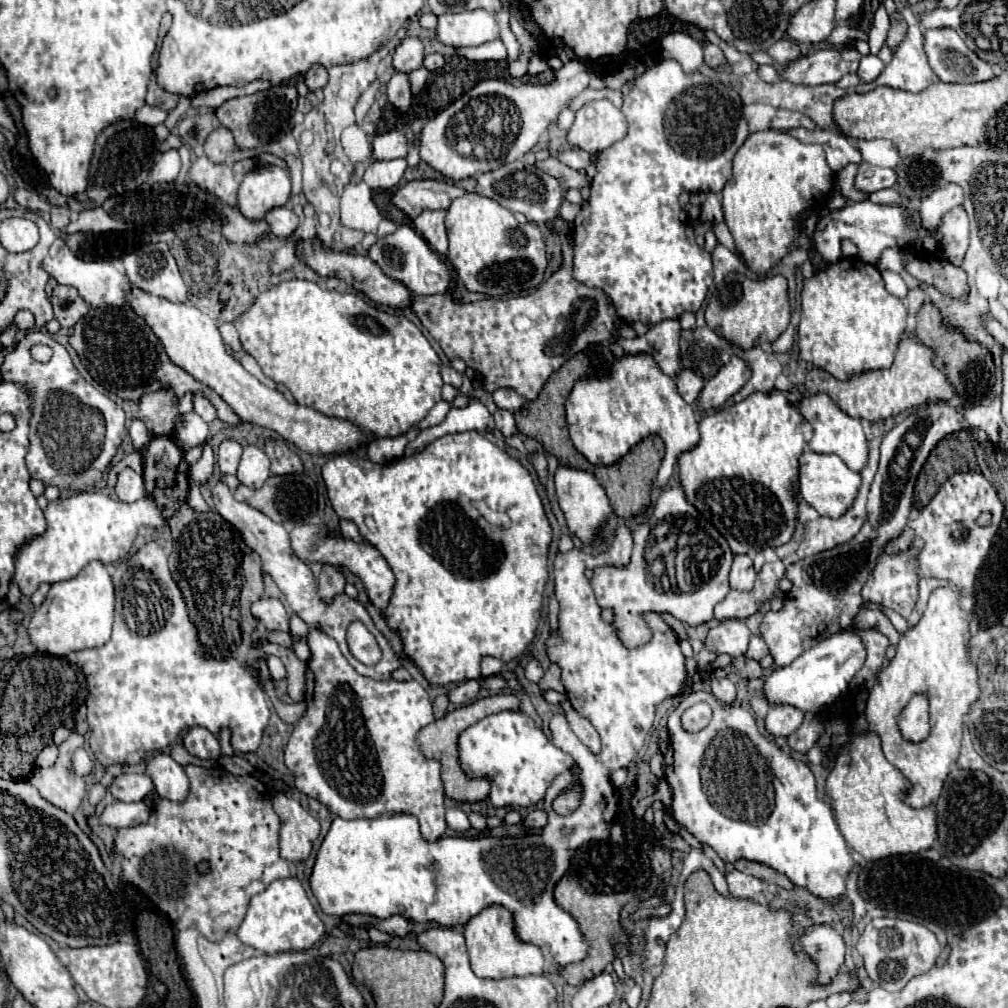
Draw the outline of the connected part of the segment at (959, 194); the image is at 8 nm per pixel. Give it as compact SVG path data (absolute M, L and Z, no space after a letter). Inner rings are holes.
M945 184L937 188L931 196L921 200L921 206L919 206L925 228L929 230L937 228L941 216L949 212L949 208L955 208L961 202L963 202L963 188L959 184Z

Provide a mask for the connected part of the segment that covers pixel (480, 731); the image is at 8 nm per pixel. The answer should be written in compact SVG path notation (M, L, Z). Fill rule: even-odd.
M521 711L491 714L477 724L465 728L457 742L461 770L469 778L487 778L491 782L489 798L495 808L527 808L545 798L545 792L555 776L572 769L577 775L579 768L573 758L561 752L535 725L533 718Z

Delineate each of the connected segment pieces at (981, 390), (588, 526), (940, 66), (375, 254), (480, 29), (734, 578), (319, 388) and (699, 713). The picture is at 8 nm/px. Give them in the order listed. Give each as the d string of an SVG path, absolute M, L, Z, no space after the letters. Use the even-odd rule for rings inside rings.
M923 304L917 312L917 324L915 324L915 336L919 338L921 344L933 350L933 364L947 376L951 386L955 388L957 396L963 400L979 402L983 400L993 384L995 384L995 366L993 366L993 356L991 352L981 346L979 342L969 342L963 334L957 334L955 330L943 326L941 312L931 304Z
M559 466L559 470L555 472L555 488L557 488L559 506L561 506L563 514L565 514L569 530L583 544L599 544L601 542L599 530L609 520L613 510L611 510L609 498L605 496L605 490L601 488L601 484L597 484L597 478L593 474L589 474L589 472L583 472L583 470Z
M953 28L925 30L925 52L943 82L975 84L995 78L993 66L971 52Z
M401 226L393 234L377 240L375 246L369 250L369 258L381 266L381 270L393 278L407 284L407 288L413 294L449 294L451 290L451 268L445 264L445 260L435 254L435 250L427 244L427 240L411 226Z
M477 10L461 14L441 14L437 16L435 38L445 46L479 46L483 42L499 38L499 26L495 16Z
M737 554L731 566L731 588L733 590L741 590L741 592L749 592L753 590L753 582L755 582L755 570L753 570L753 560L747 554Z
M289 280L289 282L281 282L279 286L273 286L265 292L261 292L253 304L235 318L235 328L239 330L241 336L241 344L243 348L259 362L261 370L265 372L265 376L269 376L271 380L283 384L293 398L297 400L297 404L301 406L311 406L315 410L319 410L325 416L335 416L335 418L345 418L345 420L357 420L357 424L361 424L363 428L369 428L369 432L377 432L377 436L401 436L405 434L413 424L417 424L419 420L423 420L427 416L427 412L441 400L441 388L443 388L443 378L441 378L441 360L437 356L437 352L433 350L433 346L427 342L427 338L421 334L421 330L411 324L405 316L391 316L387 312L379 312L377 308L369 306L363 298L359 298L357 294L339 294L339 292L331 292L325 290L321 286L317 286L315 282L309 280Z
M693 704L691 708L687 708L685 710L685 714L683 714L683 718L681 718L681 722L683 722L683 728L687 730L687 732L691 732L691 730L699 730L699 728L705 728L705 724L707 724L707 712L711 712L711 706L709 704L699 704L699 710L697 710L697 704Z

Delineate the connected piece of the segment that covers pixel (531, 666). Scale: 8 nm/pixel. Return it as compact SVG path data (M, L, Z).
M531 660L527 666L525 666L525 678L527 680L531 680L531 682L539 682L541 678L543 678L543 668L541 668L541 664L537 662L537 660Z

